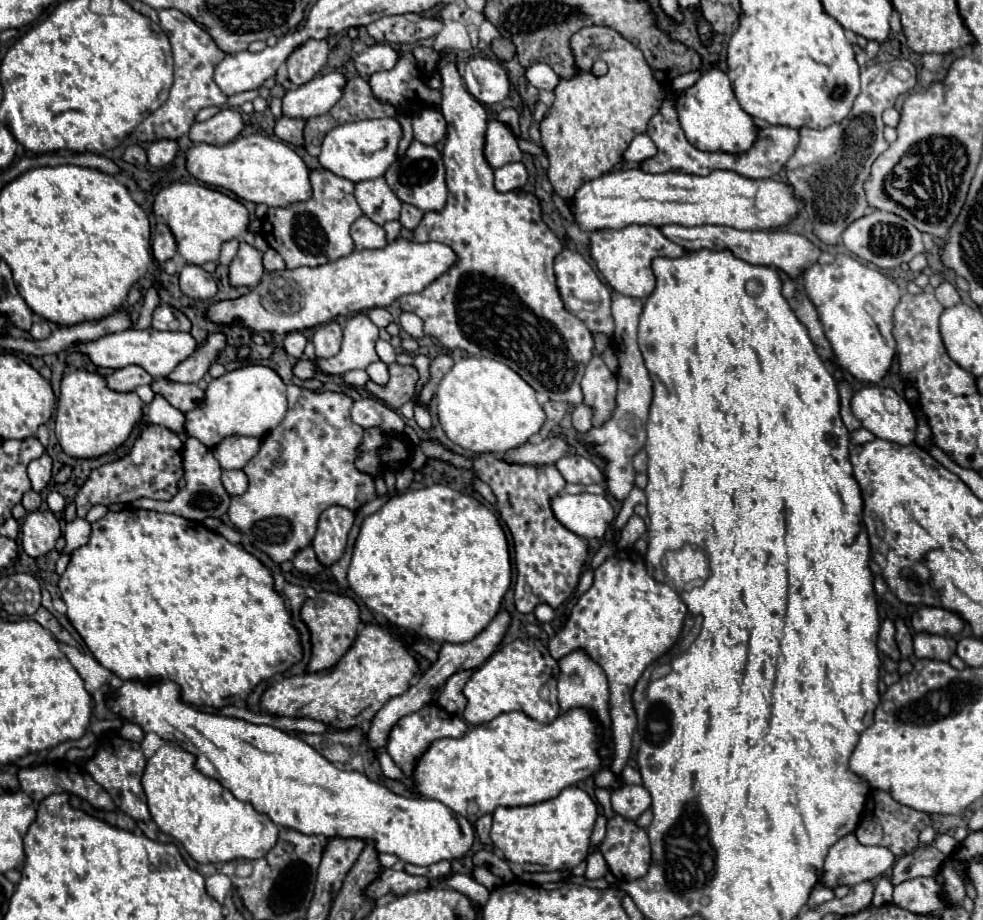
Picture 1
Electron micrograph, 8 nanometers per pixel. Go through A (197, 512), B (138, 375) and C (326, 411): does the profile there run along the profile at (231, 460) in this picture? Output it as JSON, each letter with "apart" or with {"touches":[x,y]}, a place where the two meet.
{"A":{"touches":[217,460]},"B":"apart","C":{"touches":[255,455]}}

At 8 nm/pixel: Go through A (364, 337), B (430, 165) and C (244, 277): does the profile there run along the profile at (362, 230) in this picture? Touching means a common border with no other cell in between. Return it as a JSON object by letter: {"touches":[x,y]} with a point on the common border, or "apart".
{"A":"apart","B":"apart","C":"apart"}

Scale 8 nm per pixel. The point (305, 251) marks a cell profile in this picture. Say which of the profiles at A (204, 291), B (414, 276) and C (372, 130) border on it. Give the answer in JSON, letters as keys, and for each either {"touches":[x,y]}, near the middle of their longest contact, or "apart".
{"A":"apart","B":{"touches":[320,264]},"C":{"touches":[338,175]}}

